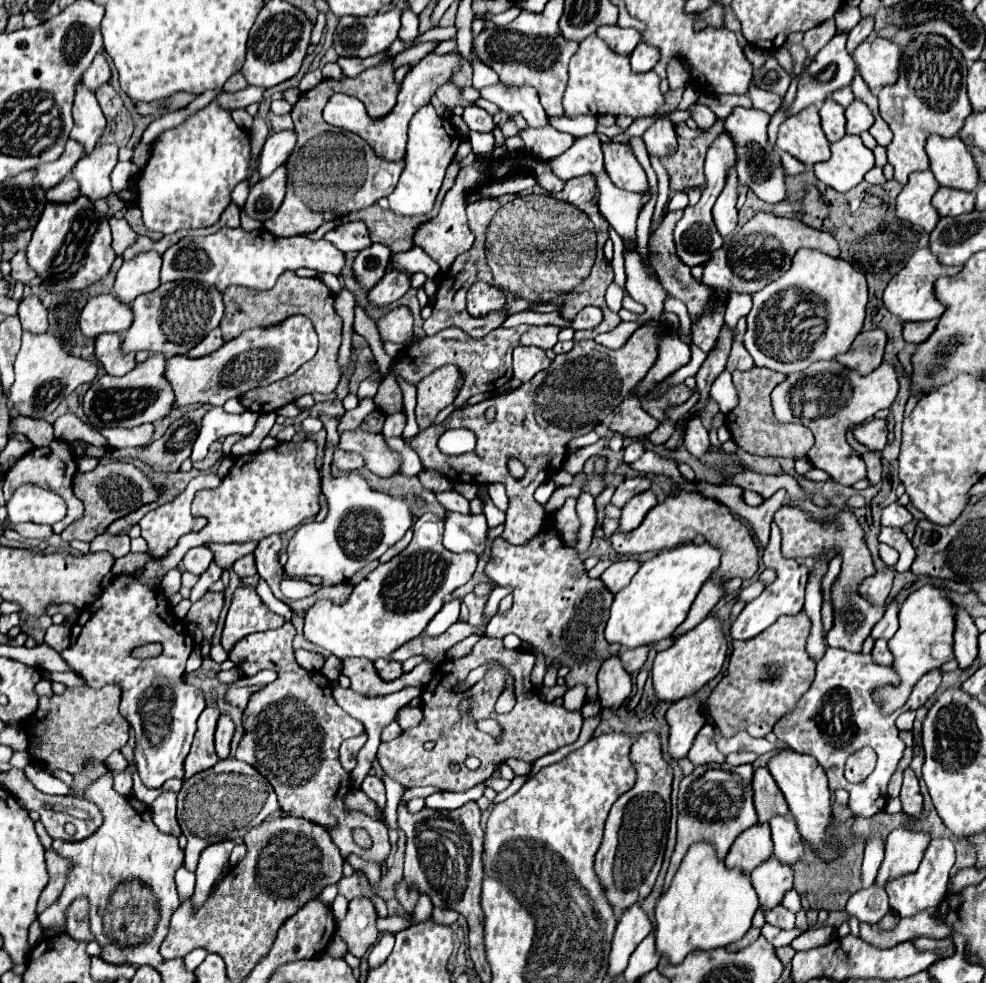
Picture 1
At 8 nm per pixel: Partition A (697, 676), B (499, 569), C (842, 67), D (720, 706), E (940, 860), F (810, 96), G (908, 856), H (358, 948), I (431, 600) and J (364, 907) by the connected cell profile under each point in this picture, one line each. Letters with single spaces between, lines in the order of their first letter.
A
B
C F
D
E
G
H J
I

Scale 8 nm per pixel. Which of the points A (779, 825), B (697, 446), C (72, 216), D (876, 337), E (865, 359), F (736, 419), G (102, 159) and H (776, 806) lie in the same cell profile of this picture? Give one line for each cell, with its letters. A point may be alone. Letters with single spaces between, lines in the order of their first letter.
A
B
C
D E
F
G
H

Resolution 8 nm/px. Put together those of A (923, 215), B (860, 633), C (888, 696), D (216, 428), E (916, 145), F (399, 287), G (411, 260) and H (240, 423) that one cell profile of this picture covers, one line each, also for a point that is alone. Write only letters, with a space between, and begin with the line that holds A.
A
B
C
D H
E
F
G

